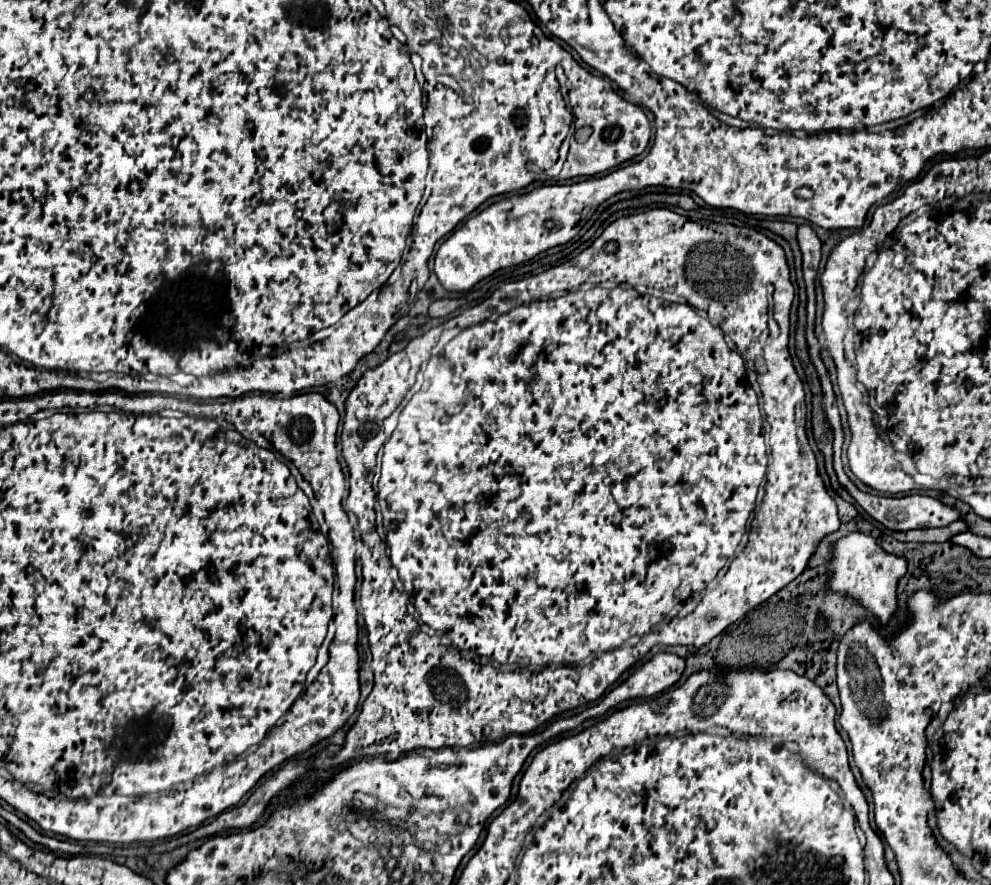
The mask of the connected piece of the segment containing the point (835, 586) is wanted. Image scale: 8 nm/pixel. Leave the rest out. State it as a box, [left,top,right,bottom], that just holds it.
[829,533,905,623]

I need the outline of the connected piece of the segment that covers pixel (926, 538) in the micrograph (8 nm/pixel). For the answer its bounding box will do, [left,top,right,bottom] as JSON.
[905,521,967,543]

